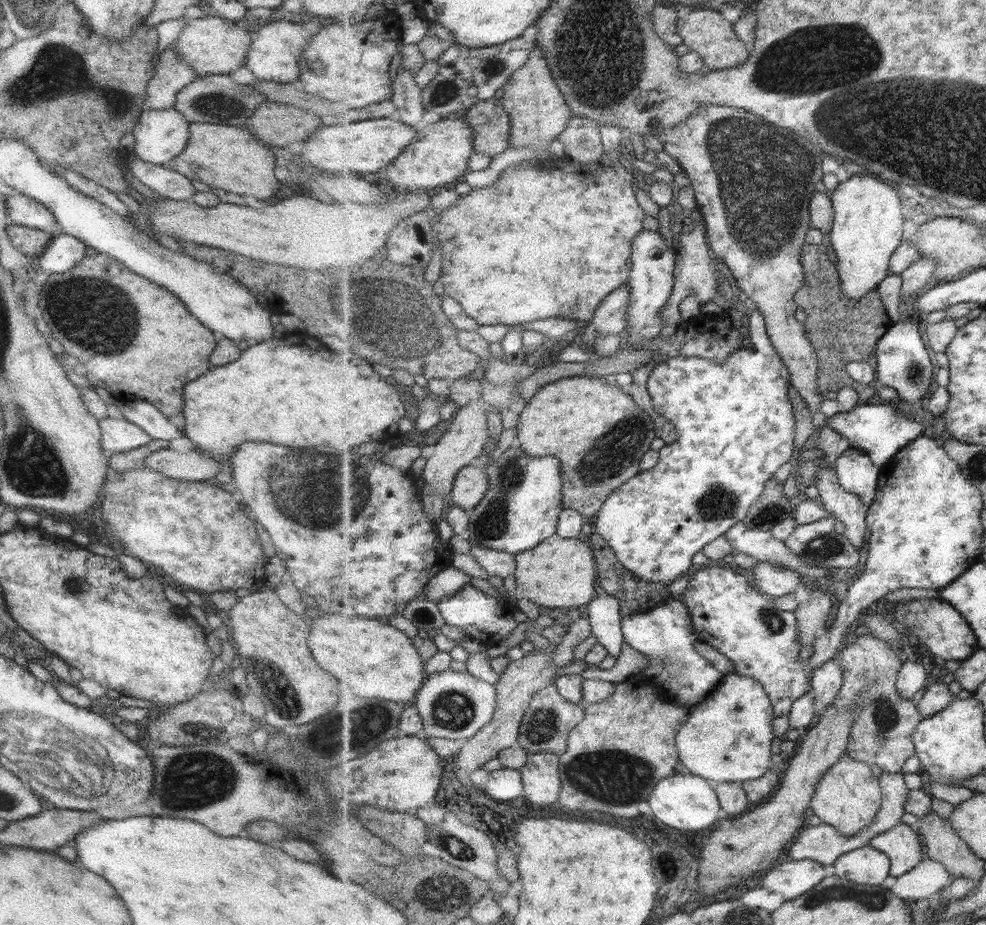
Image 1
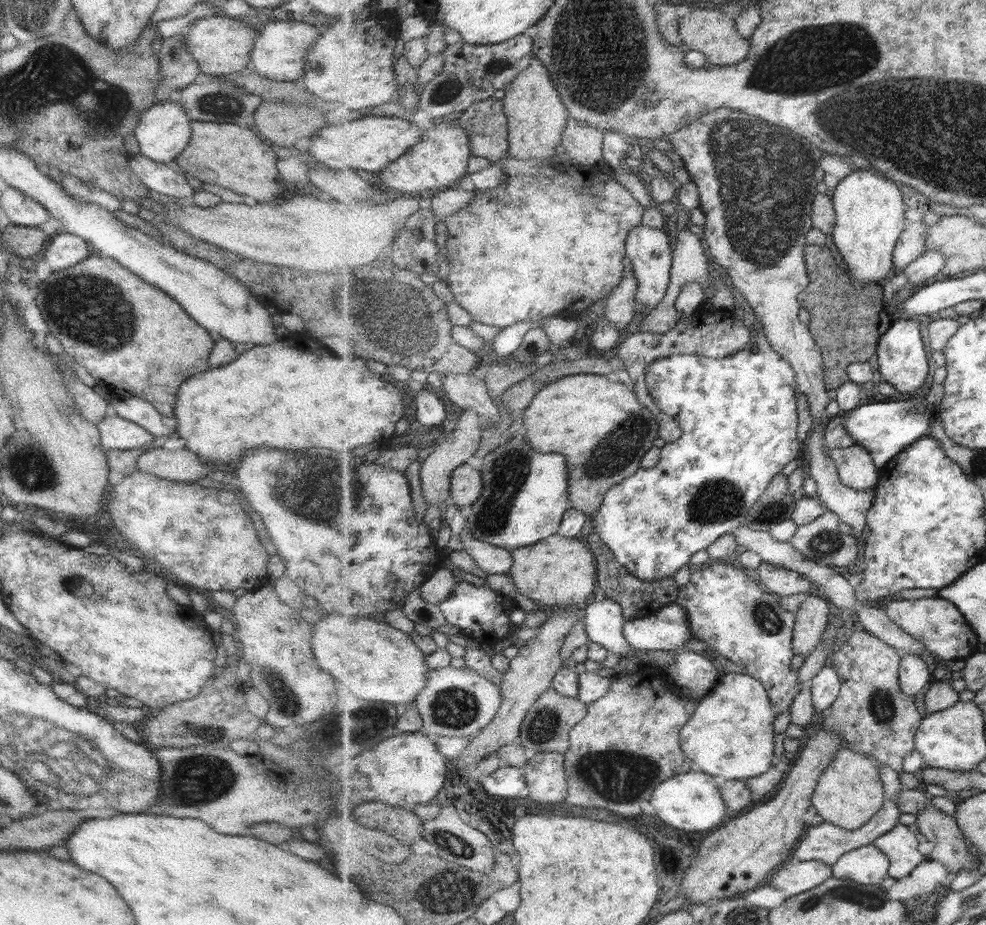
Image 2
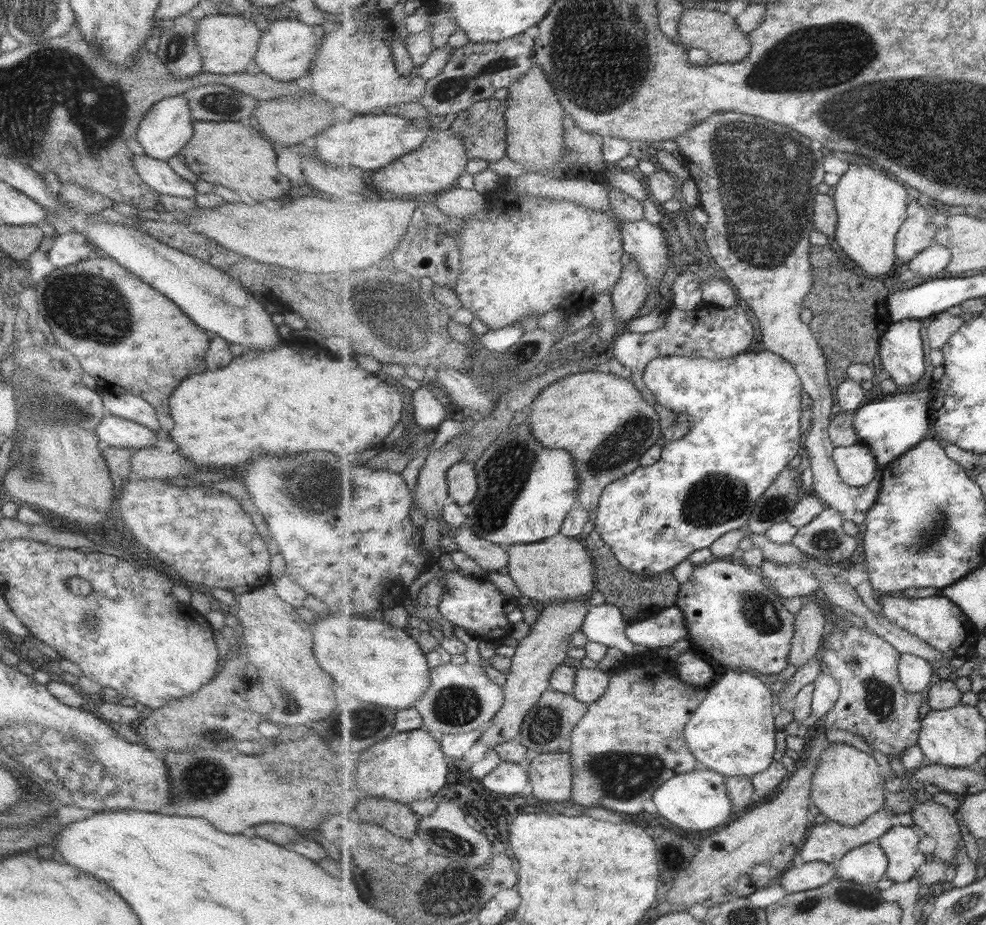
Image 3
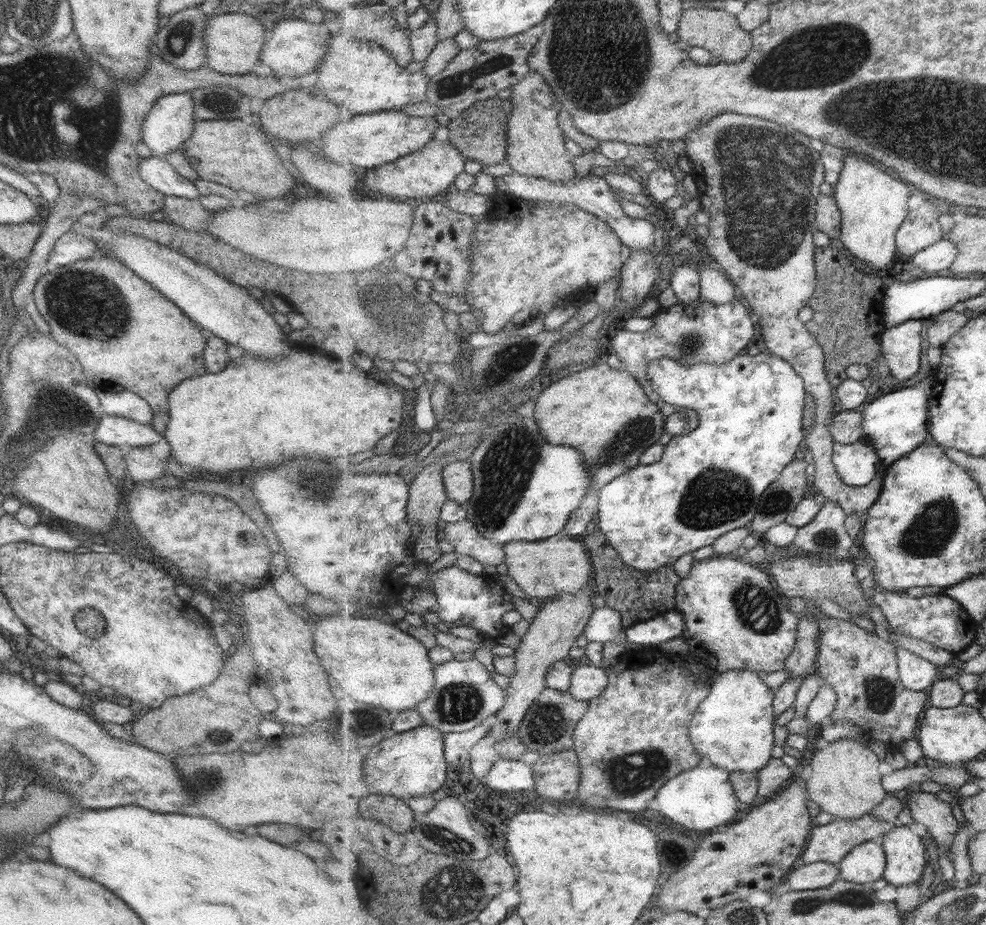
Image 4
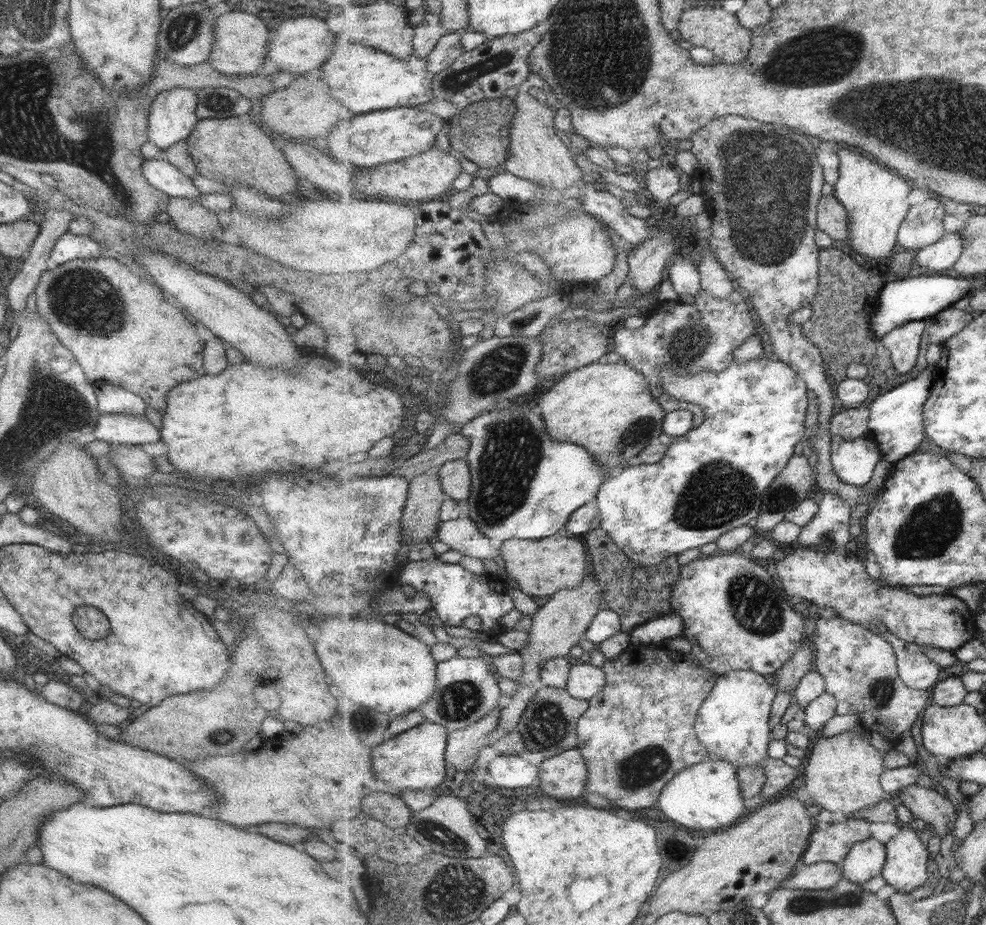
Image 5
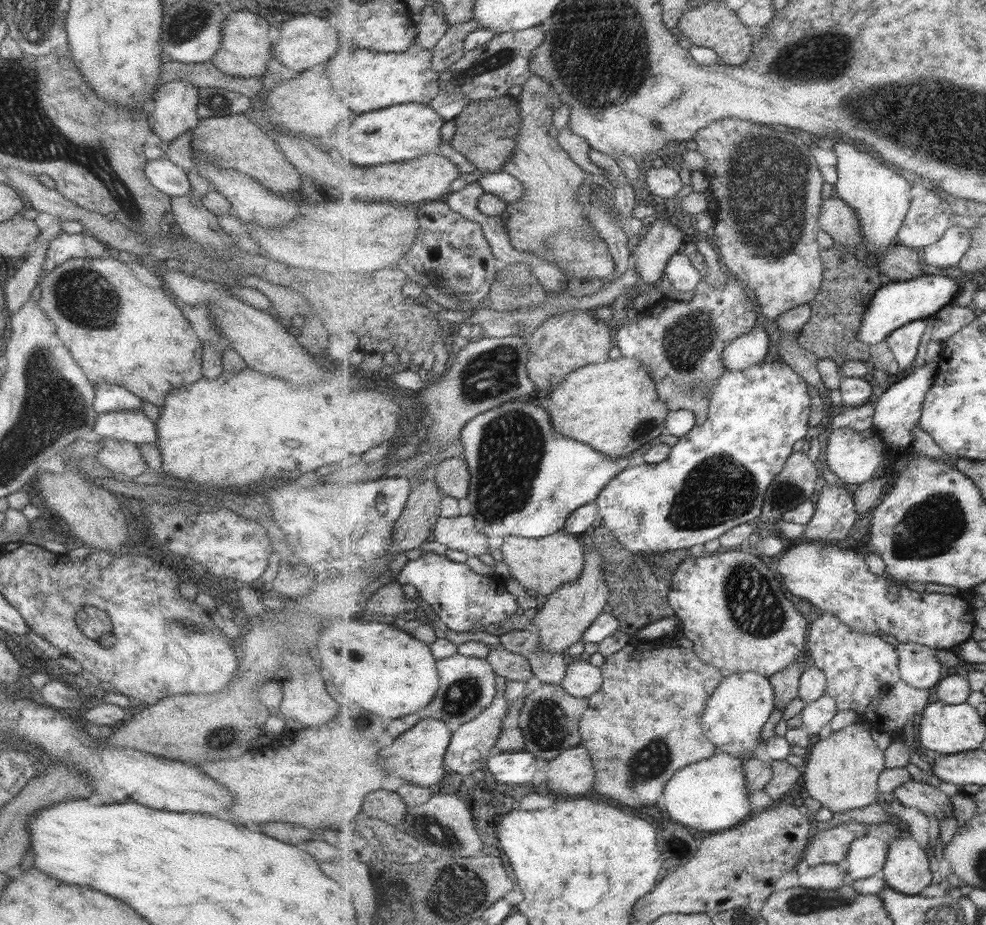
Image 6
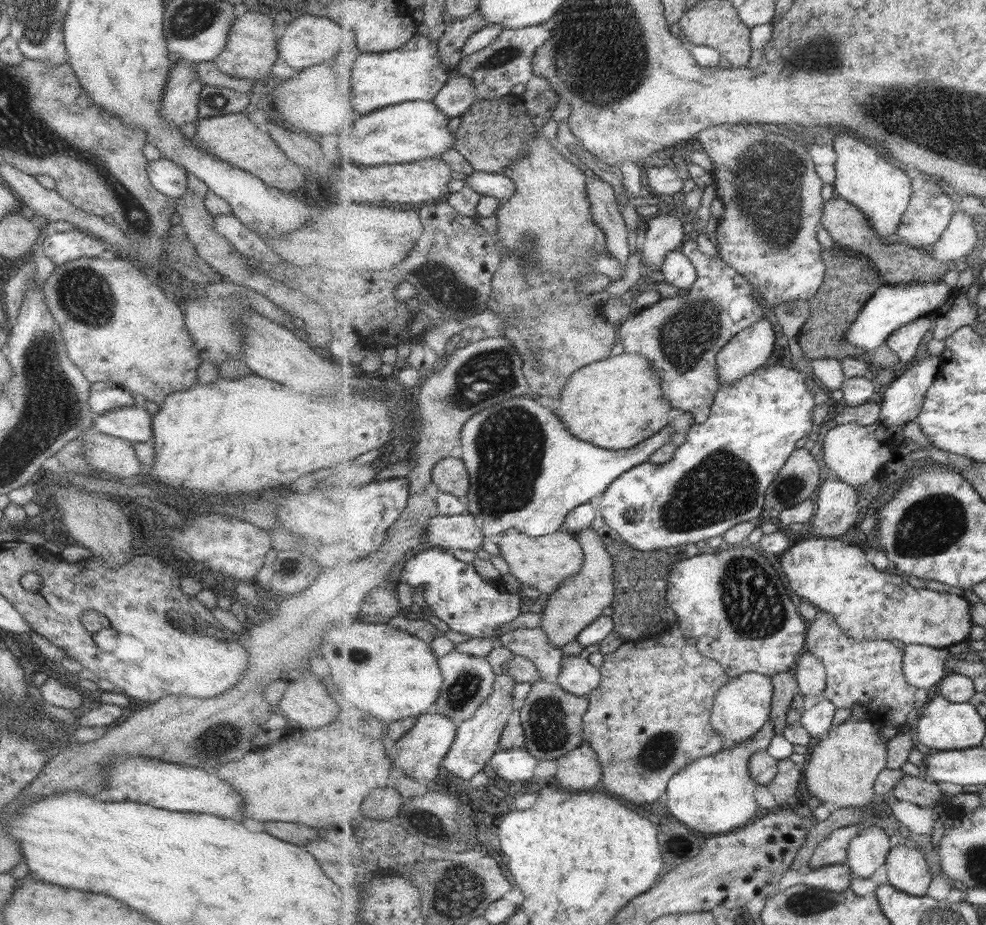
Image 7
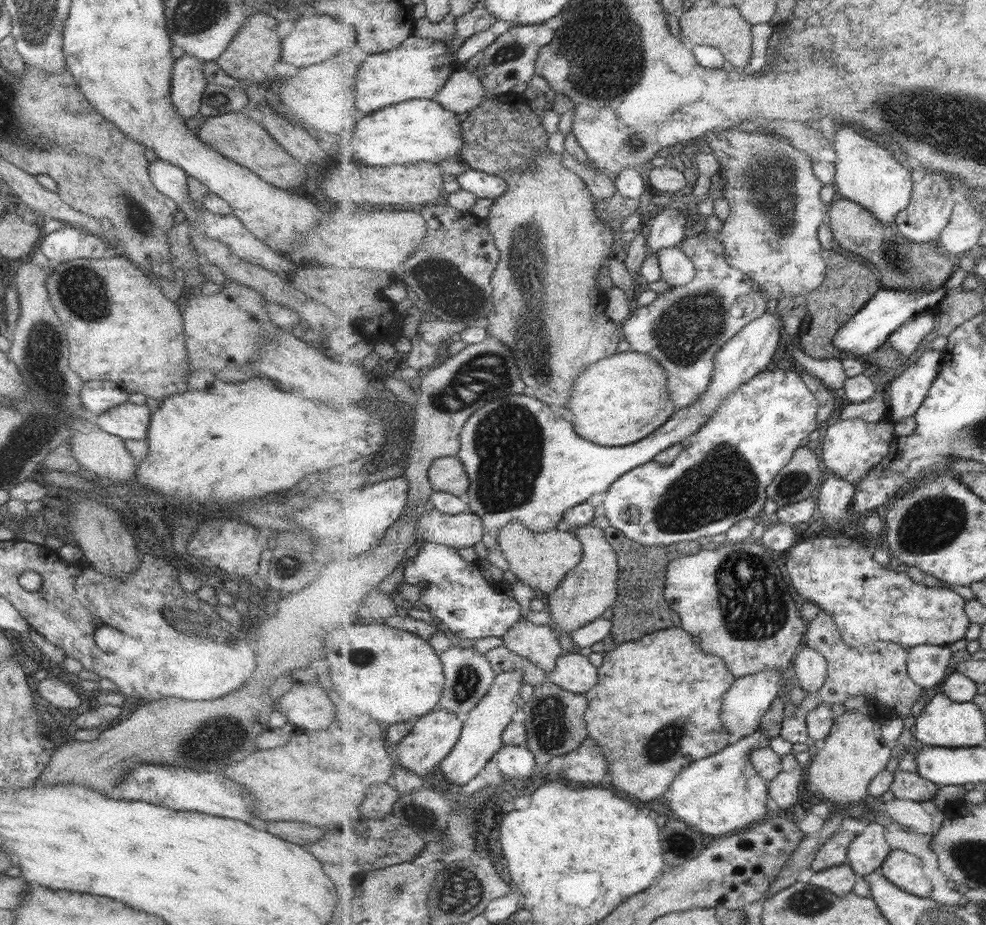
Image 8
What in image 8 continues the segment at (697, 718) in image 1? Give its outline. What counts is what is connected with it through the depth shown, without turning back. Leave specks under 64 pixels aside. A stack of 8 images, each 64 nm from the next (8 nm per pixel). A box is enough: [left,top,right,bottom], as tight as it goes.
[721,668,791,744]

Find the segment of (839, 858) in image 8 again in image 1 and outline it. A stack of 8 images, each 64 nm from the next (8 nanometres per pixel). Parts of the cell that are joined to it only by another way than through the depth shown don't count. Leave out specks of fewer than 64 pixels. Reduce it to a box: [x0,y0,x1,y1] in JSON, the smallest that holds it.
[788,771,910,866]

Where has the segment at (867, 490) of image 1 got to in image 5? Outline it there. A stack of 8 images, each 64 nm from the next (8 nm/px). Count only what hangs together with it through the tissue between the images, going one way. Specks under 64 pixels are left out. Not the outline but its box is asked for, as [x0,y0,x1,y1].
[832,433,884,487]

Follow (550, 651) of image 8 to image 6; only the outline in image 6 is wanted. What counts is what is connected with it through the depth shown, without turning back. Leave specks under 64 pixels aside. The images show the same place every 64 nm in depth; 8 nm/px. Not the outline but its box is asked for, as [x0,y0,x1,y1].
[499,628,567,685]

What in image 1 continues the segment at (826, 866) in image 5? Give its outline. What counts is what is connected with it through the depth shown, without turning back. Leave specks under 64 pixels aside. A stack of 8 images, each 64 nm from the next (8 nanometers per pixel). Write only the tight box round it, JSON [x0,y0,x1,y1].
[756,859,825,900]

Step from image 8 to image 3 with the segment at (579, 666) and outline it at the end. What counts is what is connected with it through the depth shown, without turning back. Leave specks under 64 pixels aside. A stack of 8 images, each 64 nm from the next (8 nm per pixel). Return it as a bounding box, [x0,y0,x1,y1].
[575,667,611,705]

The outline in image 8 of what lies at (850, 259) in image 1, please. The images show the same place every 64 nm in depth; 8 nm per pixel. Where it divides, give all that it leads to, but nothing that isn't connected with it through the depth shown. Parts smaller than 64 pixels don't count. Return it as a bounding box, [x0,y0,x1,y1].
[833,123,913,226]

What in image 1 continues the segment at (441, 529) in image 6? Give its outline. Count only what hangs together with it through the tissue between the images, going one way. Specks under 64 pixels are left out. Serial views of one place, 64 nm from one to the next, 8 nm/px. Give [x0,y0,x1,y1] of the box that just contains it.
[470,544,517,579]

